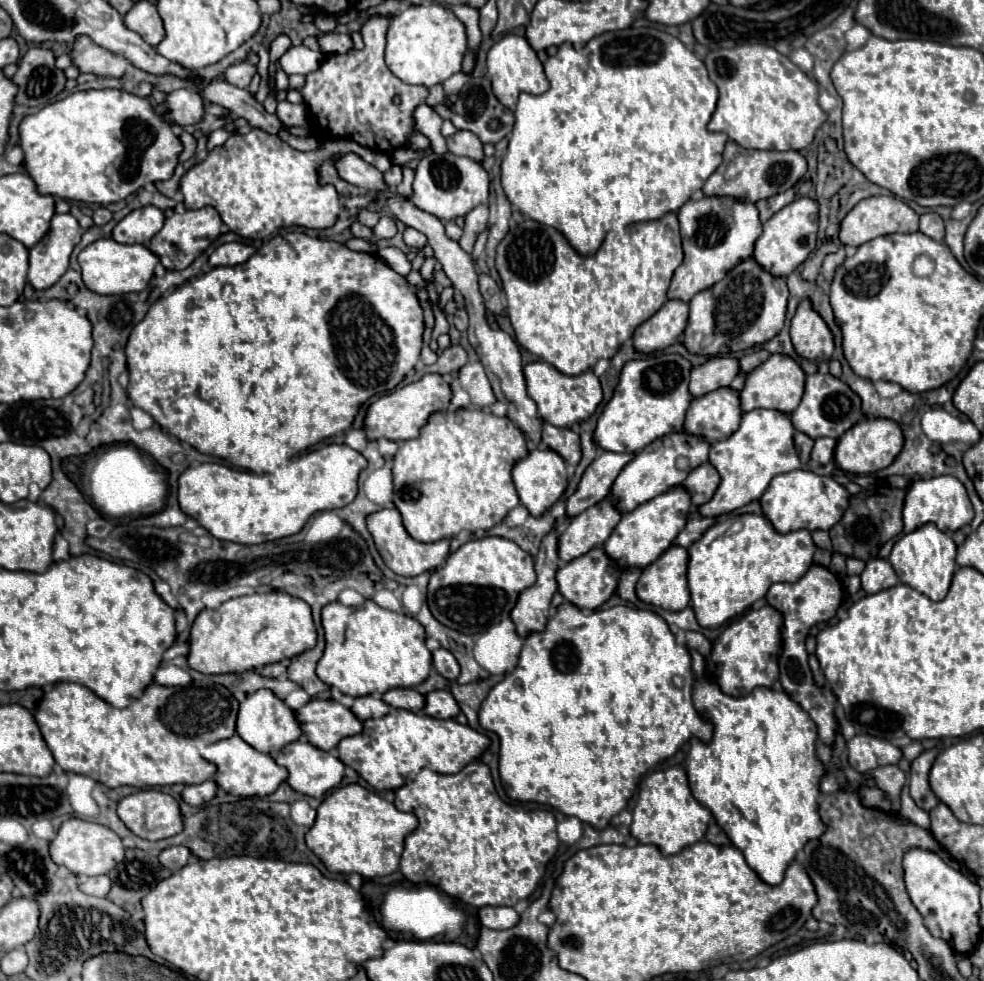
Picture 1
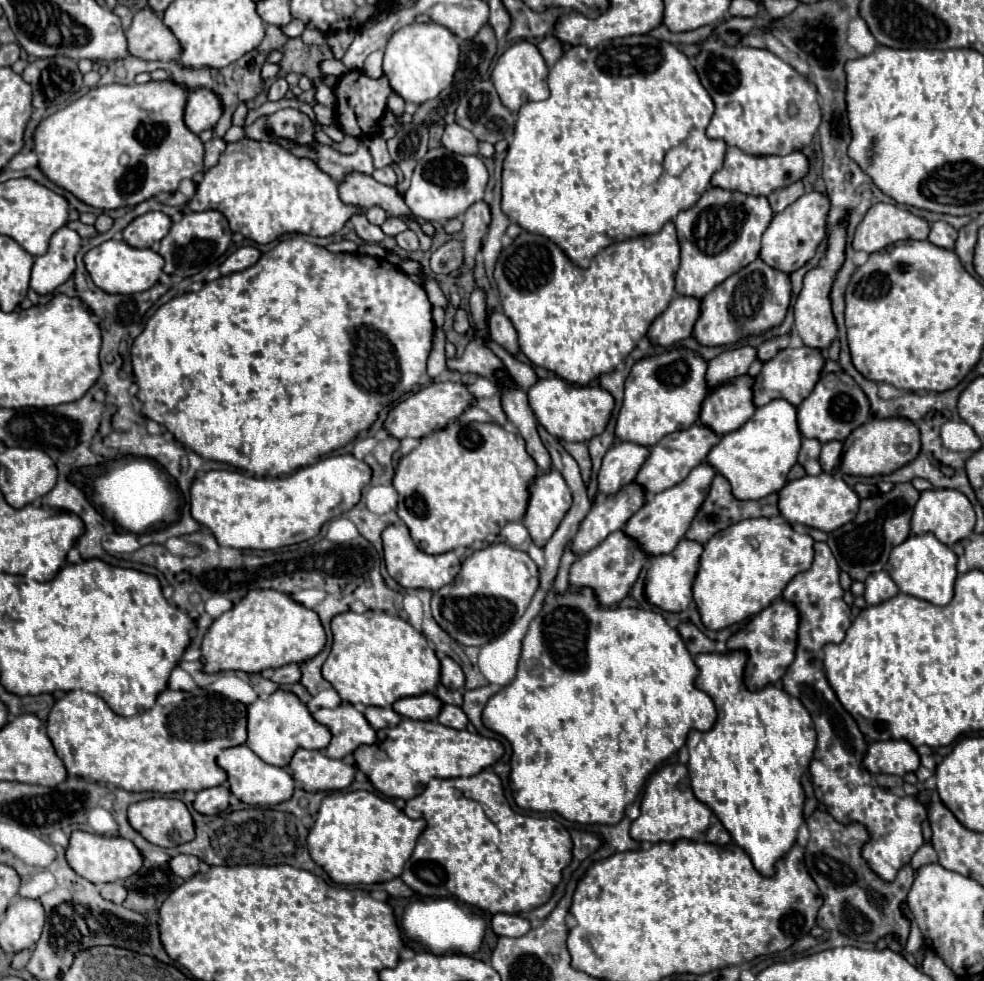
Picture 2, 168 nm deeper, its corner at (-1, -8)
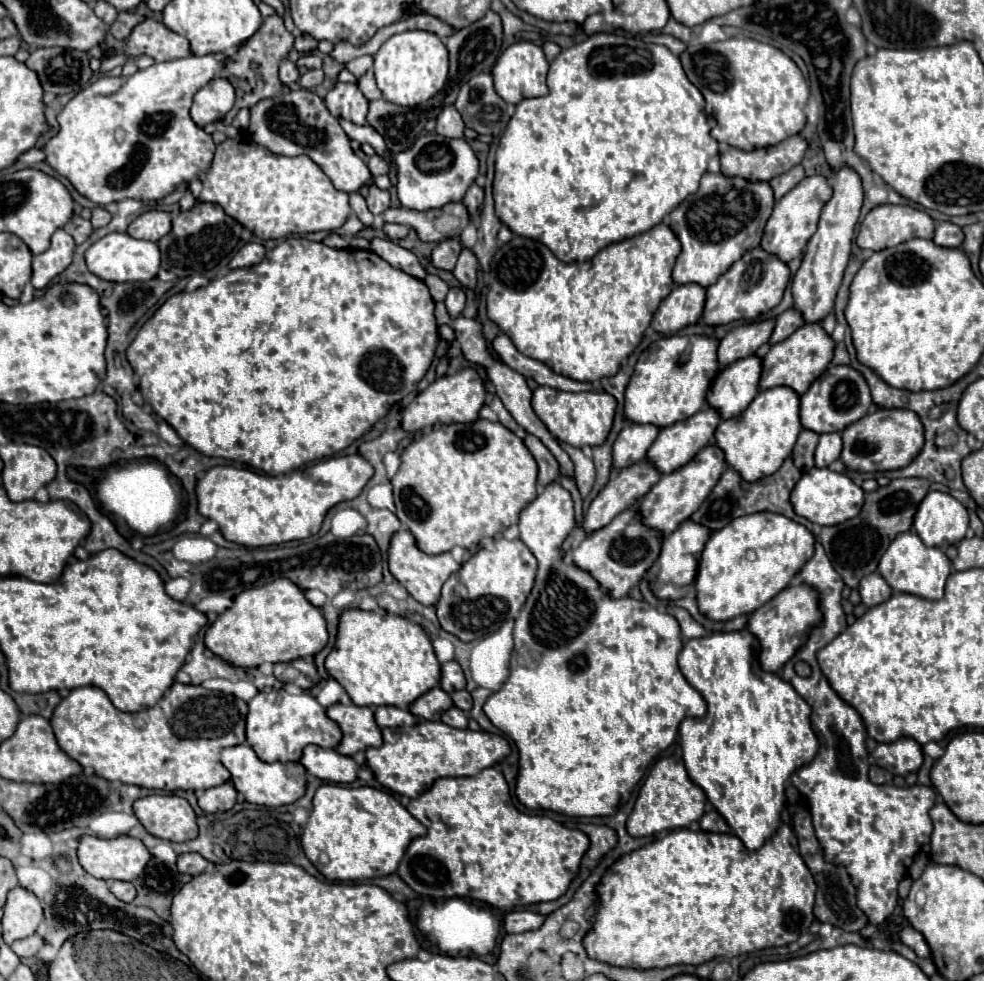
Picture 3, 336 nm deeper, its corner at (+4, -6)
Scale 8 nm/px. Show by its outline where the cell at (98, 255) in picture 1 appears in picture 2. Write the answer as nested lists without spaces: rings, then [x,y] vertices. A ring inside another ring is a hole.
[[[108,240],[108,242],[92,248],[84,256],[84,264],[86,264],[86,270],[92,278],[92,282],[100,290],[104,290],[108,294],[136,294],[136,292],[144,292],[144,290],[152,288],[158,282],[164,260],[158,252],[154,252],[150,248],[138,250],[138,248],[128,246],[122,240]]]

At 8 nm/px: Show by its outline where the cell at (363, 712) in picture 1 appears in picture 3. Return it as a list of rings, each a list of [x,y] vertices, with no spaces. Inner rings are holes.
[[[379,706],[375,708],[375,718],[381,728],[397,728],[397,726],[415,726],[419,722],[409,710],[401,710],[397,706]]]

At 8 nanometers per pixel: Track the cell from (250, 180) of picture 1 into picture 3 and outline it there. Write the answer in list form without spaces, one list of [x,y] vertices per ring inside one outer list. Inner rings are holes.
[[[247,134],[233,140],[227,138],[217,146],[199,200],[219,204],[231,218],[237,218],[237,222],[261,240],[337,230],[351,214],[349,196],[337,190],[329,176],[309,156],[277,156],[255,144]]]

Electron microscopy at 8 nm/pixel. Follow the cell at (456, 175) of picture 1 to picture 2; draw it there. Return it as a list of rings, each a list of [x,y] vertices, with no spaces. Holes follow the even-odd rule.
[[[440,146],[428,150],[426,156],[418,160],[410,190],[406,192],[404,200],[416,216],[432,222],[446,222],[464,214],[474,202],[480,202],[484,198],[486,184],[488,170],[478,156],[458,156]]]

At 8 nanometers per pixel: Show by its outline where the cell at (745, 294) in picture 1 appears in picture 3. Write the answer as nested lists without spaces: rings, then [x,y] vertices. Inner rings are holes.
[[[761,246],[745,252],[721,278],[707,288],[707,302],[703,320],[709,326],[729,324],[733,320],[753,320],[759,314],[777,306],[783,298],[783,290],[789,282],[789,266],[775,254],[765,252]]]

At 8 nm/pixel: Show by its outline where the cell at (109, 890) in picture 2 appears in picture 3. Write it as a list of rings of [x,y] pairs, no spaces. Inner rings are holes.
[[[111,882],[111,886],[109,886],[111,890],[113,890],[113,894],[119,898],[119,900],[123,900],[123,902],[131,902],[135,896],[137,896],[137,890],[135,890],[135,886],[133,886],[133,882]]]

